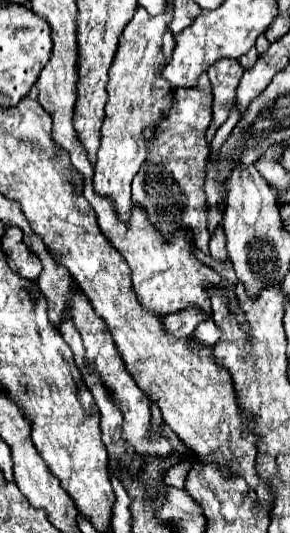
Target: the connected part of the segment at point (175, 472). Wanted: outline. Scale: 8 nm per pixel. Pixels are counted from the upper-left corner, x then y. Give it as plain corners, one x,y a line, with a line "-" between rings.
187,461
173,466
170,470
168,470
164,478
166,484
168,484
168,486
184,489
185,480
190,469
191,464

